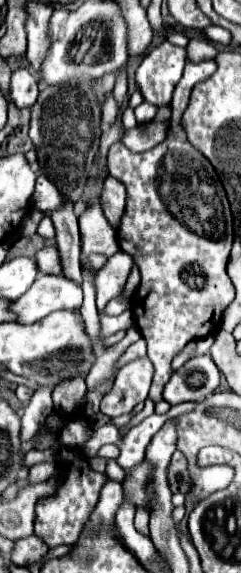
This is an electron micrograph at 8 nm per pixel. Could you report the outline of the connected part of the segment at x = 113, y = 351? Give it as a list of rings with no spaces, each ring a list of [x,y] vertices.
[[[132,326],[122,342],[108,347],[107,351],[104,351],[101,356],[97,356],[88,376],[86,376],[88,390],[95,388],[100,382],[104,382],[108,378],[112,378],[114,381],[117,372],[115,369],[116,359],[120,358],[126,348],[130,344],[134,344],[138,338],[140,338],[140,332],[138,332],[136,326]]]

